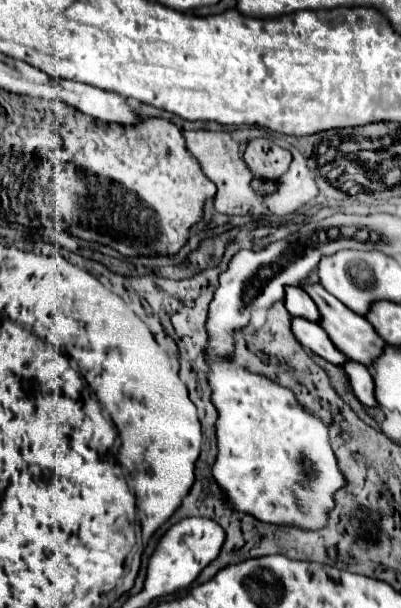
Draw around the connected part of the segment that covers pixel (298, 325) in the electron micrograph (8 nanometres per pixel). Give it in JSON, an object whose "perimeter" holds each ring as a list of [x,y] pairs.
{"perimeter":[[[291,318],[291,328],[293,328],[293,334],[295,338],[305,346],[309,348],[311,352],[319,354],[321,358],[325,358],[327,362],[331,364],[337,364],[337,366],[343,366],[347,356],[343,356],[335,346],[333,342],[329,340],[327,332],[317,324],[317,322],[307,322],[305,318]]]}

